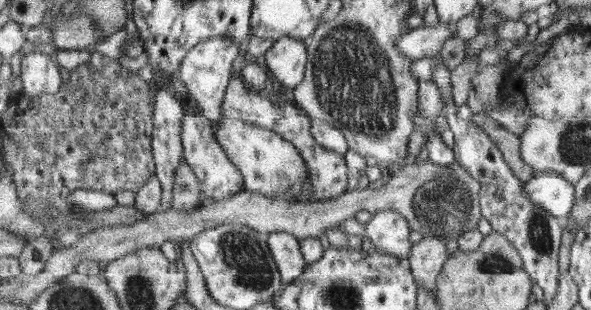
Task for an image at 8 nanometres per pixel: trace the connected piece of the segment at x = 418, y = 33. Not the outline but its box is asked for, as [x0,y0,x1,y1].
[397,23,457,60]

